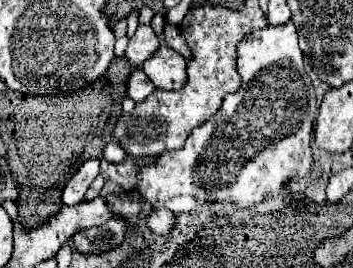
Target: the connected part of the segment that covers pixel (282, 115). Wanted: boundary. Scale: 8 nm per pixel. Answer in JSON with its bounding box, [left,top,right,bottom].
[106,22,318,220]

